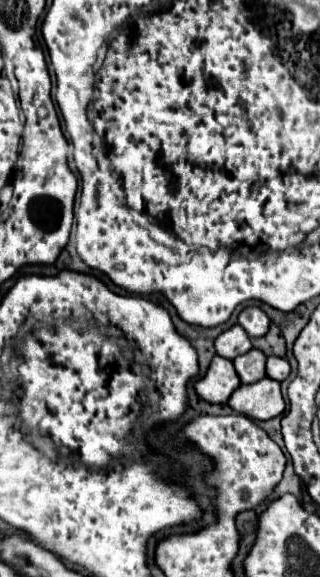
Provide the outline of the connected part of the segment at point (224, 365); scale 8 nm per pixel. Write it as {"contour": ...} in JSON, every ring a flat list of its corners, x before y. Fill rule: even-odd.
{"contour":[[215,356,207,374,195,384,195,390,203,400,207,400,211,404,219,404,219,402,227,402,231,392,239,384,241,384,241,380,237,376,233,362,223,356]]}

